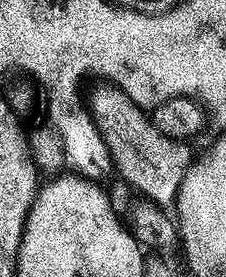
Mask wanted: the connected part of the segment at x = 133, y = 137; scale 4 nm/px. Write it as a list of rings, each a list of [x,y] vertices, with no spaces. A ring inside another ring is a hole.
[[[115,87],[105,88],[109,89],[99,90],[94,95],[93,101],[91,97],[91,112],[97,124],[97,129],[101,132],[103,143],[107,143],[107,151],[109,158],[113,160],[115,173],[118,173],[131,188],[138,189],[145,196],[146,202],[160,207],[172,206],[176,202],[180,185],[195,161],[192,151],[188,149],[190,146],[184,141],[176,141],[167,135],[163,135],[163,131],[159,131],[159,127],[155,127],[152,116],[121,90]]]

